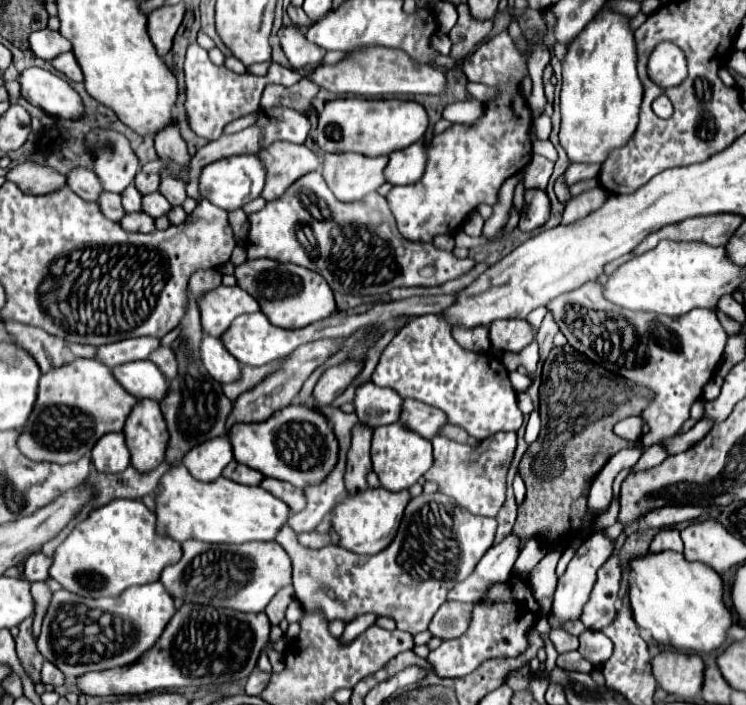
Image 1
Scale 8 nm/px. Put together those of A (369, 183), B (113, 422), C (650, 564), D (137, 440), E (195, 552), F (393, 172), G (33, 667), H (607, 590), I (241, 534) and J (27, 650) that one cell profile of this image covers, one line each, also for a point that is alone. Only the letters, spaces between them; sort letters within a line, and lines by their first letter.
A
B
C
D
E
F
G J
H
I

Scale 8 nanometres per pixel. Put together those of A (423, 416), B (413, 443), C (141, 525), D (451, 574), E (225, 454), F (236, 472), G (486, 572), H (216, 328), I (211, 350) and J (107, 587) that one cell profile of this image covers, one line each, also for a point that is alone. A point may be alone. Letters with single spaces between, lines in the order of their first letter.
A
B
C J
D
E
F
G
H
I

